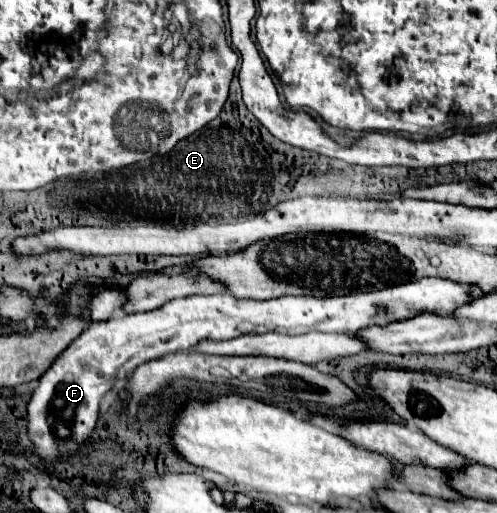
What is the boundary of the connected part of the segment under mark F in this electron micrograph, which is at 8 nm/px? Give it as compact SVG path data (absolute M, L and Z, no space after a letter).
M422 278L414 282L406 282L394 288L384 288L378 292L360 292L360 294L346 294L346 296L332 296L332 298L314 298L314 296L282 296L274 300L238 300L234 296L190 296L180 300L170 300L168 304L138 314L124 314L114 316L106 322L92 322L50 366L50 370L38 380L36 390L28 402L28 432L32 442L36 444L36 452L42 460L56 460L62 454L72 454L80 446L84 446L88 436L92 434L96 420L98 420L98 406L100 398L112 390L116 380L126 378L128 372L138 368L140 364L160 358L170 352L190 350L192 344L202 340L230 340L242 334L266 334L266 332L280 332L280 334L306 334L306 332L358 332L368 326L386 326L398 320L410 320L422 312L430 314L452 314L462 304L470 304L480 294L472 292L468 284L454 284L452 280L442 278Z

